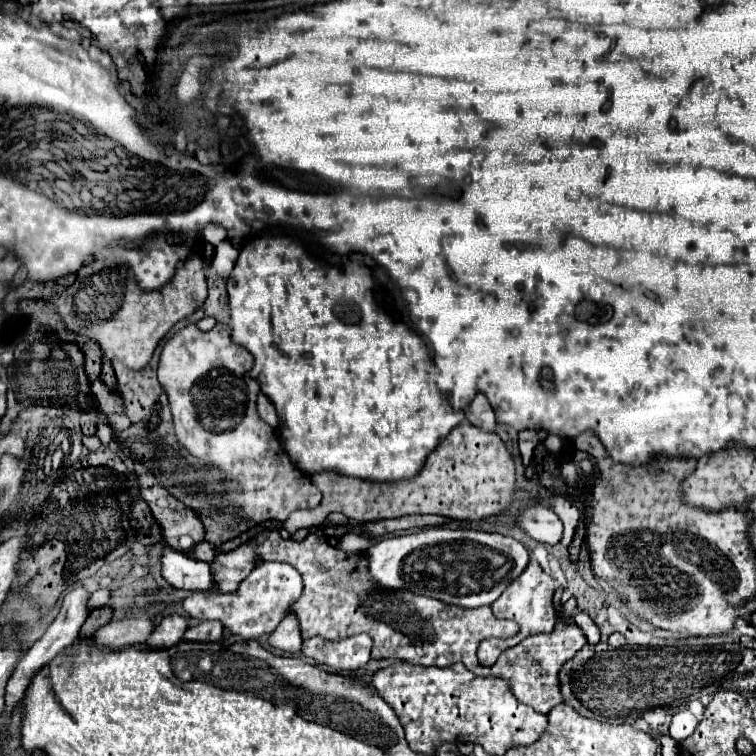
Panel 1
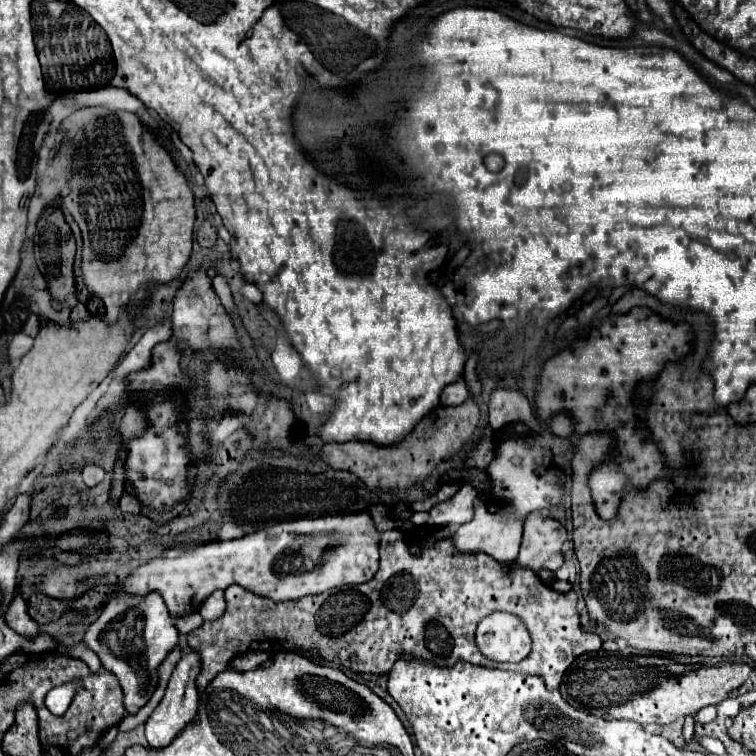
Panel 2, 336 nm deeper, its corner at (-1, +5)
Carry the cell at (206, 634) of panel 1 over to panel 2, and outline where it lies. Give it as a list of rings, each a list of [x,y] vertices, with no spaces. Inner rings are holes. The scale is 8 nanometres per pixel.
[[[195,650],[185,652],[181,656],[181,660],[177,662],[177,666],[173,668],[173,672],[171,672],[171,678],[167,682],[167,690],[165,690],[163,700],[153,710],[149,720],[145,722],[145,736],[147,736],[147,742],[153,748],[163,748],[163,744],[169,744],[175,738],[175,732],[179,732],[179,728],[183,728],[183,724],[187,724],[187,720],[191,716],[195,716],[195,712],[197,712],[197,686],[195,686],[195,680],[199,676],[199,672],[201,672],[199,652],[195,652]]]

